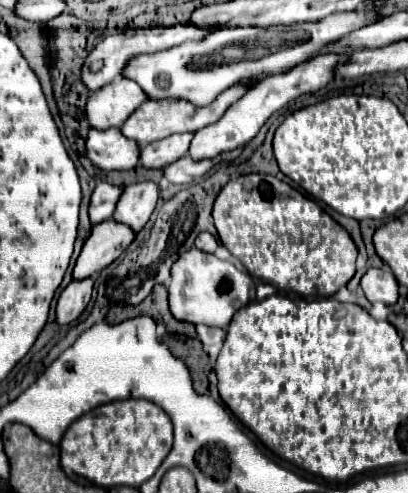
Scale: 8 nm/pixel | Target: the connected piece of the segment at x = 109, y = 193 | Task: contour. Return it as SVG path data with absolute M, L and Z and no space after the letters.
M107 181L97 183L93 197L91 197L91 205L89 205L89 219L93 225L113 217L115 203L119 201L121 193L123 193L123 185L115 185Z

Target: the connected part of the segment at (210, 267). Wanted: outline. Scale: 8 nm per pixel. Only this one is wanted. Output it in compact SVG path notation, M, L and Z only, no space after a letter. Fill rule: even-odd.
M189 249L183 253L171 269L171 285L169 285L169 307L175 319L187 323L205 323L213 327L227 329L231 317L255 301L255 285L247 271L237 269L231 261L223 261L215 255L203 253L199 249Z

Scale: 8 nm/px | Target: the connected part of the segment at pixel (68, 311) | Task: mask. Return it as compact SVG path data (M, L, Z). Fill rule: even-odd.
M93 277L87 279L79 279L79 281L71 281L59 301L57 301L57 323L65 325L75 321L87 307L87 303L91 301L91 291L93 291Z

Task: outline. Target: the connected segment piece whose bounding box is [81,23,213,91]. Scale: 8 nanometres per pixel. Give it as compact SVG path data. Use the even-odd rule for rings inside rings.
M181 23L181 25L173 25L173 27L155 27L155 29L129 29L129 31L123 31L123 33L117 33L117 35L111 35L107 39L103 39L91 53L89 57L85 59L83 63L83 69L81 69L81 77L83 77L83 83L87 85L87 89L91 91L97 91L101 89L103 85L115 81L123 69L127 67L127 63L137 57L137 55L145 55L145 53L157 53L157 51L165 51L165 49L171 49L171 47L177 47L185 41L201 41L205 39L207 35L211 35L211 27L199 27L199 25L193 25L193 23Z

